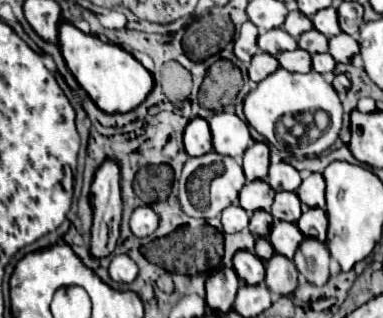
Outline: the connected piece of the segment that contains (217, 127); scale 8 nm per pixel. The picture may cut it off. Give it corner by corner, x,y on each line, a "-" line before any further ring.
217,113
209,119
213,149
221,155
241,157
245,149
253,143
249,127
235,113

